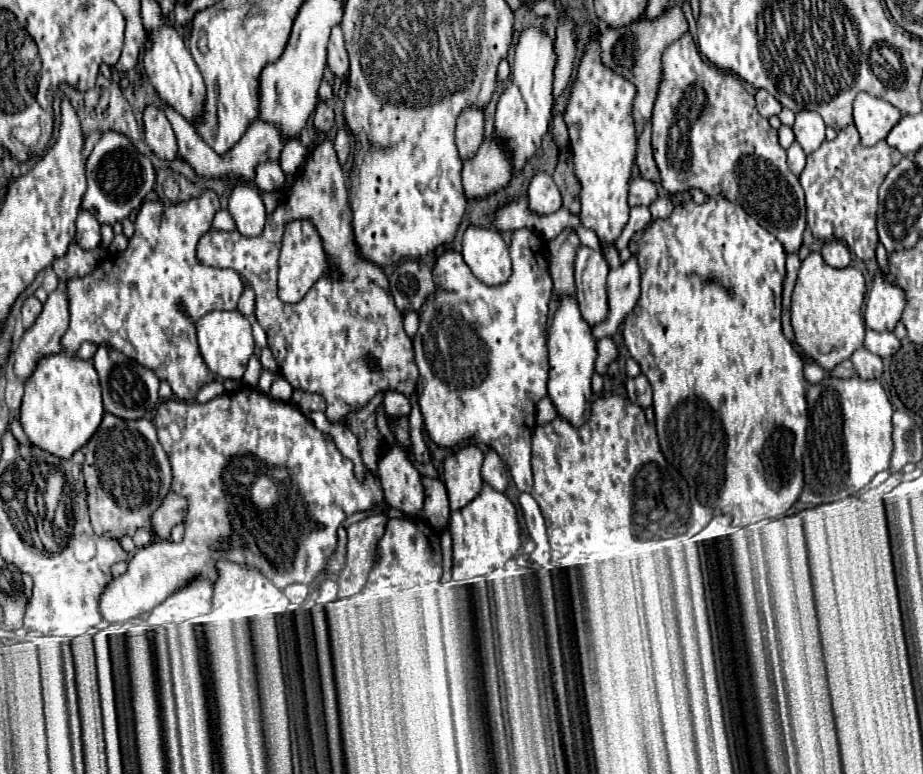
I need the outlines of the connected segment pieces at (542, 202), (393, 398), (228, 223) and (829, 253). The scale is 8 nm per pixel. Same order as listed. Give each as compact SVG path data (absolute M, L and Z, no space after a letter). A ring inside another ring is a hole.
M538 172L530 180L526 198L528 198L528 208L534 214L540 214L540 216L552 214L552 212L556 212L562 206L560 192L558 192L552 176L546 174L546 172Z
M386 392L384 396L384 410L390 414L390 418L402 418L408 416L412 406L410 406L410 398L400 394L400 392Z
M220 210L214 218L214 224L212 224L216 230L234 230L236 224L234 224L234 218L230 216L228 210Z
M840 240L824 242L824 246L822 246L822 258L832 268L846 268L850 264L850 260L852 260L848 246L844 242L840 242Z

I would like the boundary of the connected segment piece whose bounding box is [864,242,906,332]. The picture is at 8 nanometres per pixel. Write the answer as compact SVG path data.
M880 242L876 246L876 258L878 258L878 272L874 276L872 288L866 298L864 324L870 330L886 332L886 330L894 330L894 326L898 324L902 310L906 306L906 298L898 286L888 286L888 282L884 282L882 272L886 270L888 254Z

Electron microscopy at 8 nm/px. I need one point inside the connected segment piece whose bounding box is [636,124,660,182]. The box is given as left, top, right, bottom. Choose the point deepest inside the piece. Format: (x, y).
(644, 160)

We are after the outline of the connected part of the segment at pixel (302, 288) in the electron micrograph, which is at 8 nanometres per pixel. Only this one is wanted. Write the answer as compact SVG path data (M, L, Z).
M308 220L290 222L284 230L284 242L280 252L280 274L278 274L278 294L284 302L300 302L304 294L312 288L312 282L316 278L324 276L328 272L328 256L324 254L320 236L316 234L316 228Z

